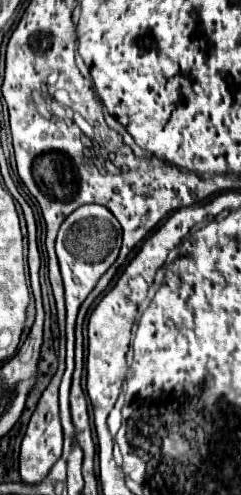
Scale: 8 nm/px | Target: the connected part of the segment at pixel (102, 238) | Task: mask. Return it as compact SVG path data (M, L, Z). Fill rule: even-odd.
M85 204L85 206L81 206L81 208L77 208L77 210L75 210L75 212L73 212L73 214L69 214L69 216L67 216L67 218L65 218L65 222L63 222L63 224L61 224L61 230L59 230L59 236L57 236L57 246L55 246L55 248L57 248L57 258L59 258L59 266L61 266L61 274L63 274L63 284L65 284L65 307L66 307L66 368L65 370L67 370L67 372L64 372L62 380L61 380L61 388L59 388L59 402L61 402L61 425L62 425L62 429L63 429L63 450L62 450L62 455L63 456L63 452L65 452L65 442L73 442L73 440L75 440L75 428L73 428L73 422L71 422L71 412L70 412L70 405L69 405L69 393L70 393L70 387L71 387L71 383L72 383L72 375L74 372L74 368L75 368L75 326L76 326L76 318L77 318L77 314L78 314L78 310L79 310L79 306L81 306L81 304L83 304L83 300L85 300L85 298L87 298L87 296L89 296L89 292L91 292L91 290L93 290L93 288L95 288L95 284L97 284L97 282L99 282L99 278L101 278L101 276L103 276L103 274L105 274L105 272L107 272L107 270L109 270L109 266L111 266L111 264L113 264L113 262L115 262L115 260L117 260L117 256L119 256L119 250L121 250L121 234L123 234L123 230L121 230L121 224L119 224L119 222L117 222L117 218L115 218L115 216L113 216L113 214L111 214L111 212L109 212L109 210L107 210L107 208L105 208L105 206L101 206L101 204Z

